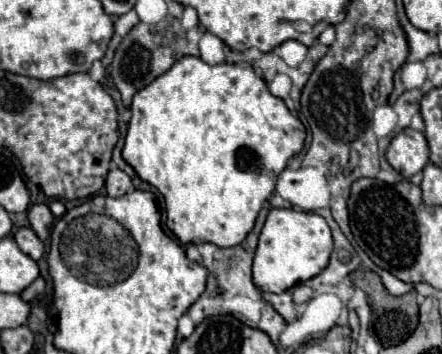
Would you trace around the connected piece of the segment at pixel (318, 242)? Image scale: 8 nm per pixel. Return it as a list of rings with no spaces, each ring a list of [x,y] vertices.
[[[273,208],[267,214],[253,260],[253,284],[263,292],[285,292],[299,282],[317,276],[329,262],[333,238],[327,222],[313,212]]]

